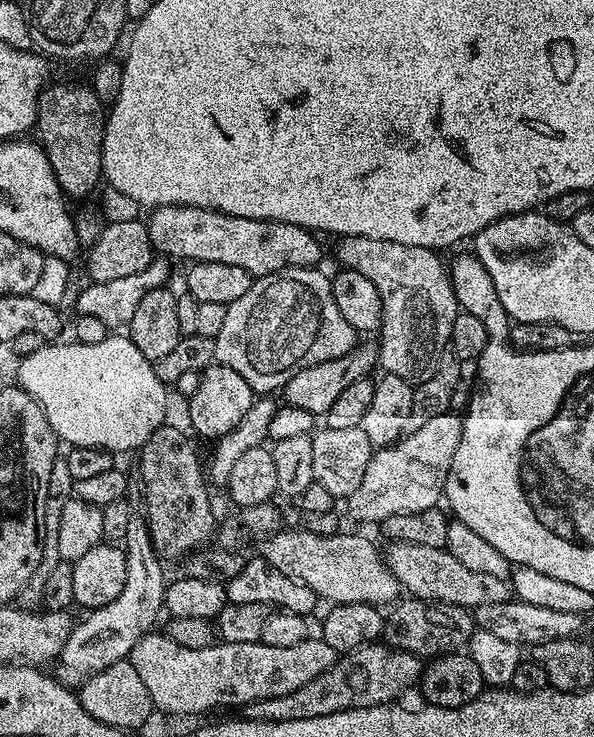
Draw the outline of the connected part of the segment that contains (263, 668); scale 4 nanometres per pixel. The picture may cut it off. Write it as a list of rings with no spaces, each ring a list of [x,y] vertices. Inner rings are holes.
[[[153,630],[136,643],[130,659],[134,670],[138,670],[138,678],[142,678],[146,685],[146,694],[150,694],[153,709],[160,711],[161,708],[172,716],[196,716],[199,712],[208,712],[211,708],[222,707],[223,704],[245,706],[256,700],[290,694],[326,671],[337,661],[338,654],[323,638],[309,638],[298,642],[298,646],[289,648],[266,646],[259,642],[216,642],[206,649],[187,649],[186,646],[180,646],[178,642],[172,641],[163,631]]]

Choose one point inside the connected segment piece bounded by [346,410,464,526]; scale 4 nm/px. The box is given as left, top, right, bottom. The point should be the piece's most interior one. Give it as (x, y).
(409, 476)

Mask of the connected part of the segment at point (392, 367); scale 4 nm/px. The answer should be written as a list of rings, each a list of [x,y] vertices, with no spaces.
[[[346,236],[337,244],[340,245],[336,248],[336,256],[341,260],[341,265],[343,265],[344,268],[352,268],[358,274],[370,278],[370,282],[374,282],[374,286],[382,298],[382,318],[384,321],[381,322],[378,333],[378,347],[380,350],[380,358],[378,361],[379,367],[383,369],[384,372],[389,372],[398,378],[407,380],[408,383],[413,386],[426,382],[430,378],[434,378],[434,374],[438,370],[440,358],[449,347],[450,330],[454,330],[454,318],[458,311],[454,290],[452,289],[452,280],[449,276],[449,269],[446,267],[446,264],[440,261],[441,253],[430,248],[423,248],[422,246],[406,246],[402,242],[388,242],[386,240],[368,238],[366,236]]]

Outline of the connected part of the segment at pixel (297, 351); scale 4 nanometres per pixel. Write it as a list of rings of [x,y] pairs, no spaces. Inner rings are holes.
[[[283,268],[274,274],[257,276],[253,279],[250,290],[238,298],[238,302],[228,305],[226,323],[216,335],[215,363],[230,366],[238,370],[246,382],[250,382],[253,393],[272,394],[272,391],[283,389],[284,384],[298,370],[318,362],[326,362],[346,354],[358,343],[358,334],[342,318],[338,302],[334,302],[334,290],[329,273],[315,268]]]

